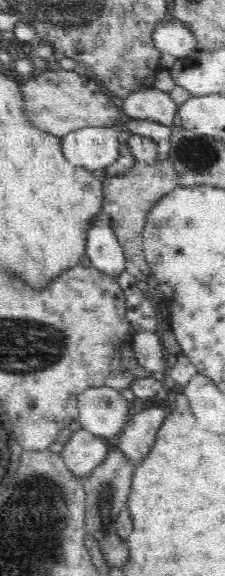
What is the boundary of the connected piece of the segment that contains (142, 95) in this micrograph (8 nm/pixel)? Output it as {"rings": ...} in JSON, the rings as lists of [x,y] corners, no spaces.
{"rings":[[[151,87],[131,92],[123,98],[121,109],[131,119],[151,120],[171,127],[173,117],[178,113],[178,106],[169,92]]]}

